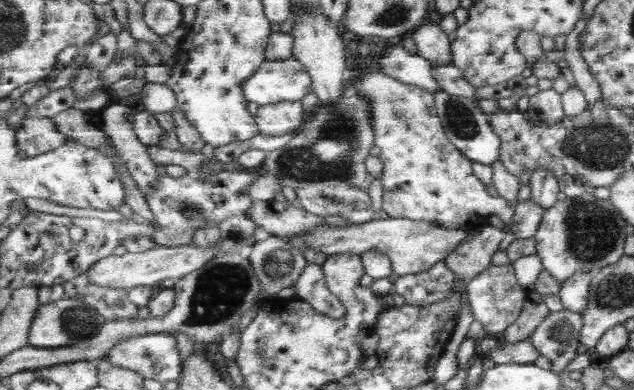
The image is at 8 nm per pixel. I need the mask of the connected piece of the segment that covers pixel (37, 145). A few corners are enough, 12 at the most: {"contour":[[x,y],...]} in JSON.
{"contour":[[27,117],[17,131],[25,157],[68,140],[51,117]]}

